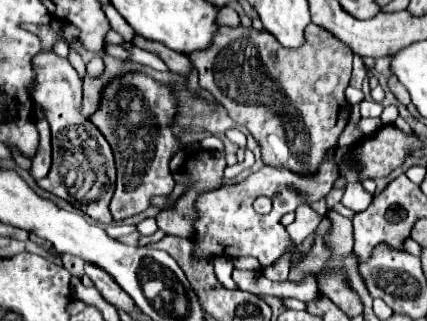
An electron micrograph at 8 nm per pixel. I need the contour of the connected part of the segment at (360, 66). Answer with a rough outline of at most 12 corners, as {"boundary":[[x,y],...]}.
{"boundary":[[354,55],[349,84],[361,89],[367,73],[361,57]]}

